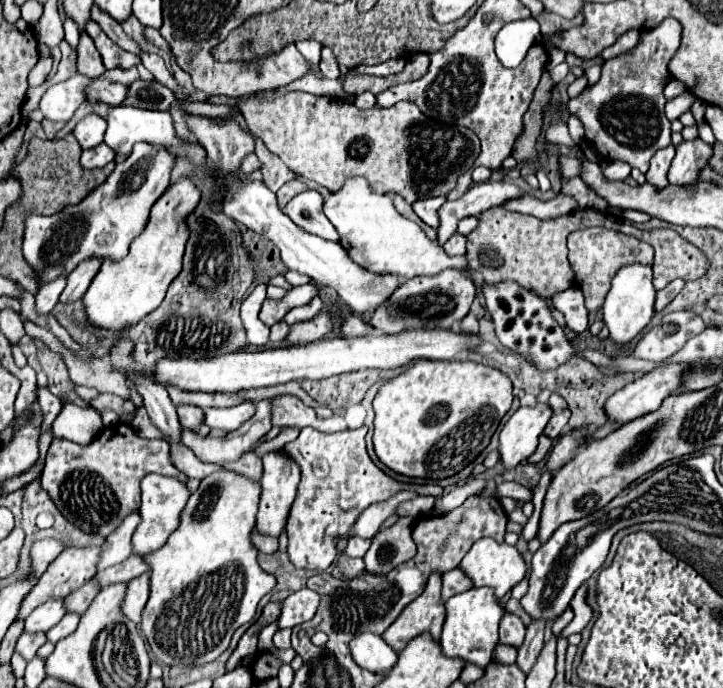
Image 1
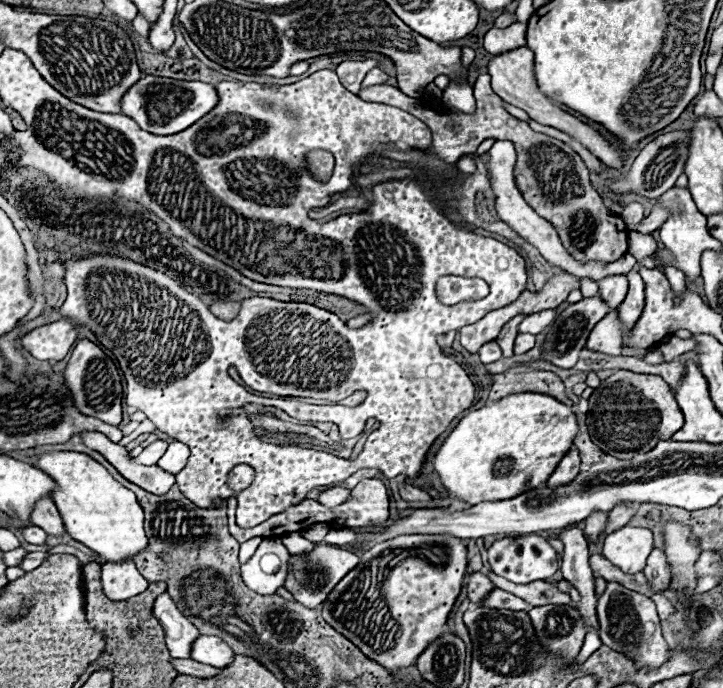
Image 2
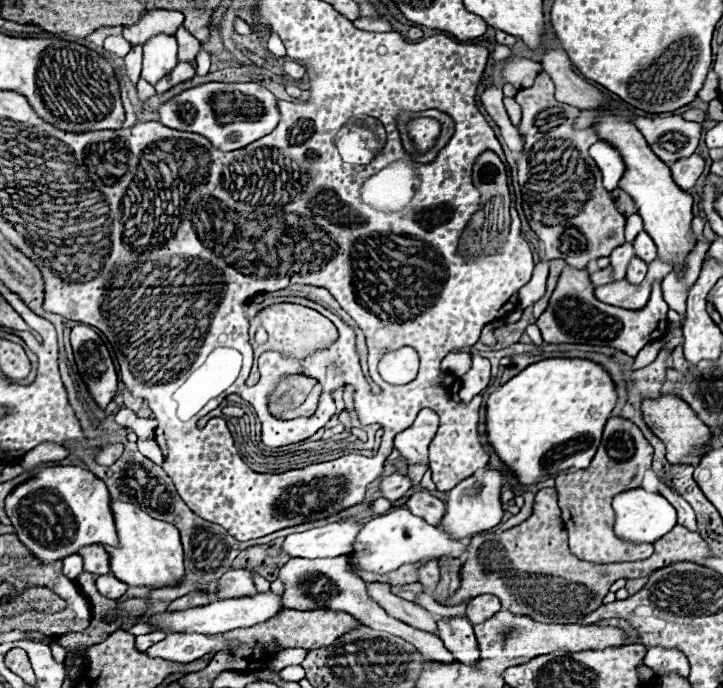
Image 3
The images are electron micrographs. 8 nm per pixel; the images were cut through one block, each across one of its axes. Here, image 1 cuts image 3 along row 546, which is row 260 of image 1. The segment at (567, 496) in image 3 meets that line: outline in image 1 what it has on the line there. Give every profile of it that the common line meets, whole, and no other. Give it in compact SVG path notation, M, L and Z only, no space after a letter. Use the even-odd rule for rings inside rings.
M584 228L578 232L572 232L568 238L568 260L576 272L576 284L584 292L586 308L590 312L602 308L602 302L610 290L610 282L614 274L626 266L626 264L646 264L650 266L654 260L654 250L650 244L640 242L632 236L626 236L616 230L606 228Z

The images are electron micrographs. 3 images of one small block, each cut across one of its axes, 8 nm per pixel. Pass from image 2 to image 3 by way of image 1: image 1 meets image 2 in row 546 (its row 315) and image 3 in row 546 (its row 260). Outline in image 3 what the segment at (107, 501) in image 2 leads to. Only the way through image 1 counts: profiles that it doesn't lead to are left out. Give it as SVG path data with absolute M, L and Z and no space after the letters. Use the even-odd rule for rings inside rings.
M112 500L110 508L114 512L114 520L118 520L118 534L122 536L122 548L106 548L112 574L128 586L176 586L184 576L178 528L174 524L154 520L140 508L126 502Z

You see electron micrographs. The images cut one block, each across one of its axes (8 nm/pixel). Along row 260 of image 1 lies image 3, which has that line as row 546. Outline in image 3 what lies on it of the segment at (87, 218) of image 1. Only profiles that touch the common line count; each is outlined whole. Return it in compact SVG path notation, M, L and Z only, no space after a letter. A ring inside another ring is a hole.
M52 466L16 486L4 506L22 544L42 562L62 560L88 544L118 546L106 484L78 466Z

